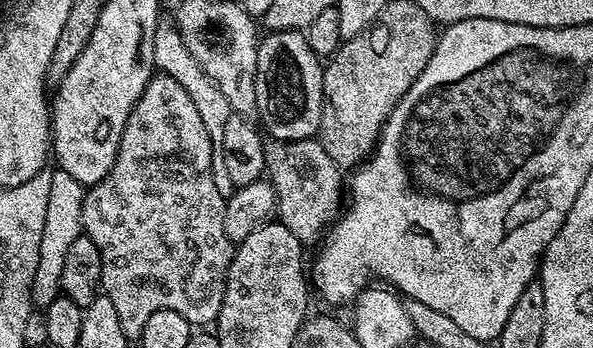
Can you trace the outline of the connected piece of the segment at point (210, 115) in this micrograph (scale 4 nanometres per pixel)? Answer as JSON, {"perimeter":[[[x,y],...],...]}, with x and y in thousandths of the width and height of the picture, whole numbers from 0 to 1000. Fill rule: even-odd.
{"perimeter":[[[266,72],[258,129],[258,187],[270,210],[285,213],[295,230],[302,230],[302,241],[309,241],[309,253],[315,253],[315,276],[322,276],[322,287],[329,287],[329,310],[336,310],[336,333],[342,333],[349,391],[359,405],[363,540],[369,540],[374,569],[386,572],[396,537],[376,471],[376,365],[381,362],[390,325],[383,299],[383,276],[376,276],[376,264],[369,264],[366,239],[351,224],[339,187],[329,172],[329,161],[322,161],[322,149],[315,149],[315,126],[309,126],[297,72]]]}

